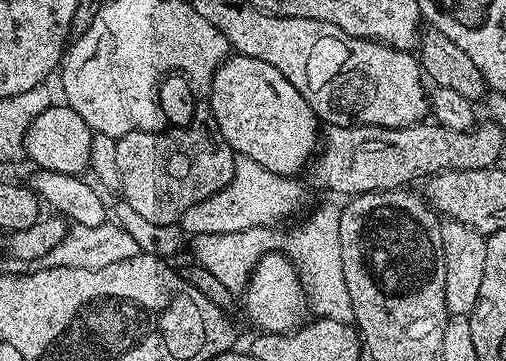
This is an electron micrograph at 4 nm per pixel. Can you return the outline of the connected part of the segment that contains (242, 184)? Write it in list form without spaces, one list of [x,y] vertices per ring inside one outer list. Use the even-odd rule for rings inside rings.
[[[236,155],[233,179],[228,186],[230,191],[244,193],[244,201],[236,201],[232,205],[236,214],[226,219],[217,207],[218,199],[213,197],[193,204],[184,211],[179,226],[187,236],[197,237],[200,234],[239,233],[240,230],[267,228],[281,224],[280,221],[298,212],[306,203],[308,193],[297,181],[298,179],[293,176],[282,177],[268,171],[248,156]]]

